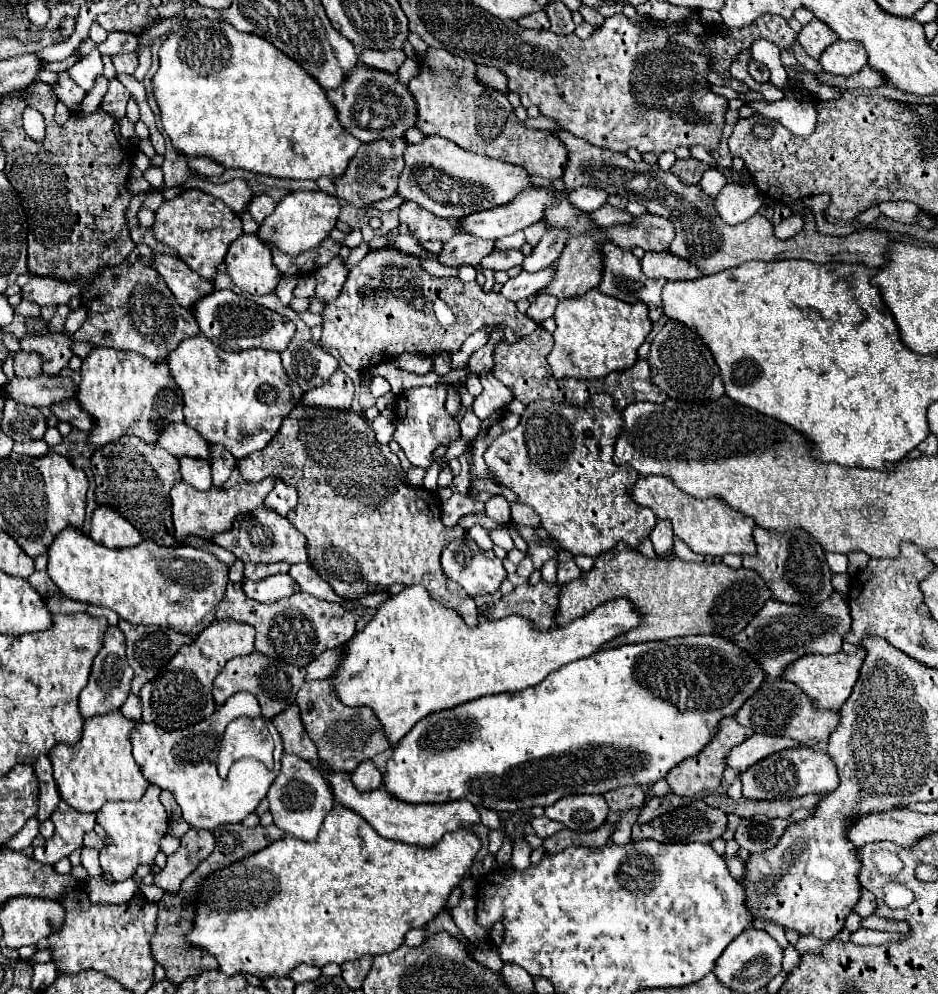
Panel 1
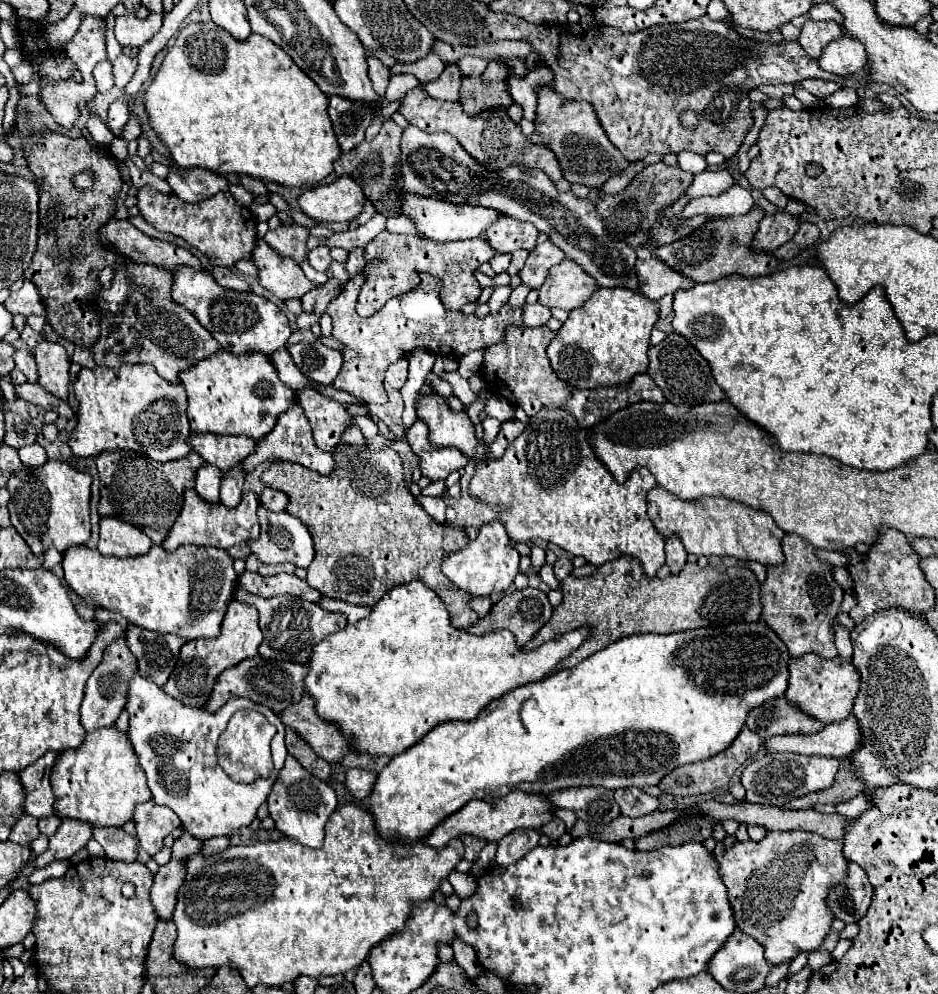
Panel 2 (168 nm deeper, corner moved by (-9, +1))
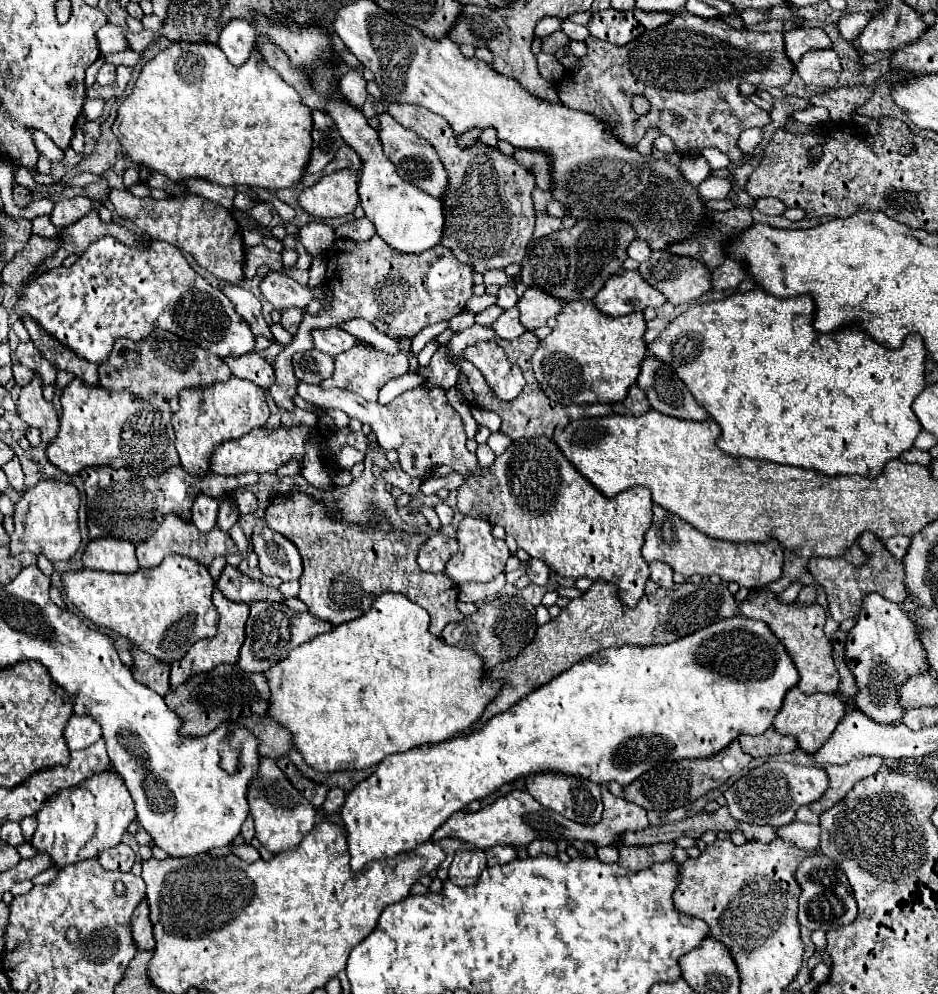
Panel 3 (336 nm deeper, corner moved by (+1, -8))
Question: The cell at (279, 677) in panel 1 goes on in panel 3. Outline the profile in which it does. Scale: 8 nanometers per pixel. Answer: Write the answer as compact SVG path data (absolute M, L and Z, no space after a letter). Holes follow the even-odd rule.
M218 665L210 673L188 677L176 689L168 689L164 701L182 721L182 729L180 729L182 735L202 737L228 719L266 715L268 697L270 697L270 689L262 673L246 673L240 671L236 665Z

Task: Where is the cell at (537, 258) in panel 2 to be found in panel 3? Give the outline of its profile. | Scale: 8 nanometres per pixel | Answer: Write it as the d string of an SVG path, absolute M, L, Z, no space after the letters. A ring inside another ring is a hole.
M512 285L500 287L500 291L496 295L496 305L506 311L506 309L512 309L516 303L518 303L518 295L514 293L514 287Z

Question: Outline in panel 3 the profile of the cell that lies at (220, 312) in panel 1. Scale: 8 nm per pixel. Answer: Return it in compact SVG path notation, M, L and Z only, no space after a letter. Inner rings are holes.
M106 235L94 241L94 245L90 245L86 251L82 251L80 259L72 267L58 267L36 277L26 287L24 295L18 297L12 311L20 319L30 317L50 337L66 345L78 357L96 365L102 365L102 361L106 361L118 337L142 341L154 331L154 327L176 333L178 337L188 339L218 357L244 355L254 349L254 335L250 333L246 321L234 311L234 305L228 301L228 297L218 287L212 287L202 275L198 275L190 267L182 251L166 241L152 241L150 245L140 249L128 247Z

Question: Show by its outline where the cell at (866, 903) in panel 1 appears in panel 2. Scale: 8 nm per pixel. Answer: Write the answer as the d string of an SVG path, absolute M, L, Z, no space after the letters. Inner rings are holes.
M850 862L848 878L840 888L836 886L830 890L828 906L832 908L834 916L840 918L842 922L846 922L846 924L858 922L870 908L872 892L874 892L874 888L868 882L866 872L858 864Z

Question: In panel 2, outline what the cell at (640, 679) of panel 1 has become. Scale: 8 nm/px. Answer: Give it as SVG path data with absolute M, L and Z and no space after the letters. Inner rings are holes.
M760 620L756 624L742 622L742 624L730 624L724 628L698 628L698 630L686 630L680 634L664 634L664 636L662 634L626 636L618 642L612 642L604 650L592 654L590 658L582 660L576 668L560 670L560 672L544 678L542 682L536 682L536 694L534 694L534 686L530 686L530 698L526 698L526 700L524 700L526 688L518 688L498 700L492 700L478 714L478 718L474 718L470 722L454 720L454 722L442 722L442 724L438 724L438 728L432 728L424 738L418 740L418 744L414 744L412 748L394 756L390 760L390 764L378 774L378 780L370 794L368 810L374 814L376 828L384 838L402 840L402 842L410 844L410 842L422 840L440 820L444 820L452 812L460 810L472 798L478 798L478 800L480 798L482 800L484 798L504 798L506 794L510 794L514 790L522 790L526 794L540 794L540 796L548 798L548 794L552 796L552 792L558 792L564 788L574 788L574 786L604 786L604 788L616 790L616 788L624 788L624 786L644 788L644 786L660 784L660 780L674 768L692 764L692 762L700 762L700 760L708 760L714 754L728 748L732 744L732 740L738 736L738 732L742 730L746 714L752 708L760 706L768 698L782 696L788 686L788 660L790 660L788 648L764 620Z

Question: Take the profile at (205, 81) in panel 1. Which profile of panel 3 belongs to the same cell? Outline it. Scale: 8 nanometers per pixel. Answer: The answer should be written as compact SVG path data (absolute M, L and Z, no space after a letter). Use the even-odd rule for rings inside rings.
M176 43L176 45L170 45L164 51L160 51L152 61L148 61L140 71L140 77L136 79L136 85L134 85L132 93L118 107L116 119L112 123L112 131L120 139L122 149L130 155L130 159L134 163L144 165L144 167L154 169L154 171L160 171L166 177L170 177L174 183L180 183L184 179L208 179L208 181L214 181L218 185L248 185L248 187L278 191L278 189L284 189L284 187L294 187L302 179L304 167L310 159L310 149L312 149L310 109L306 109L306 105L302 105L302 101L298 99L296 89L292 85L288 85L274 69L270 69L264 63L264 59L258 55L256 49L252 51L252 57L246 65L234 67L226 61L226 55L220 51L218 45L204 45L204 43Z

